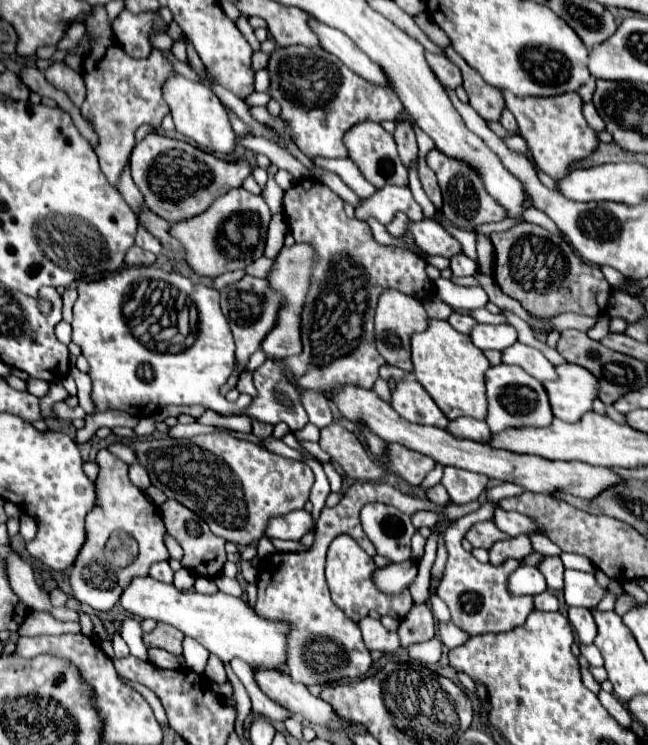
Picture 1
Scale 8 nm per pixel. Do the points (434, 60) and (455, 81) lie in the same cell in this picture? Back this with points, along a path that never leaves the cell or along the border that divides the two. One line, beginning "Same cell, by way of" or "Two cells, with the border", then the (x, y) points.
Same cell, by way of (444, 73)

